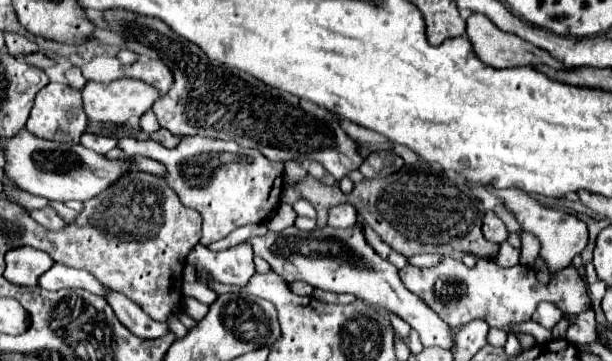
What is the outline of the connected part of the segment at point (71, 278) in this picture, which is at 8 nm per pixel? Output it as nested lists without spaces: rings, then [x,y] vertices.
[[[55,263],[47,273],[43,273],[39,277],[39,287],[49,291],[73,287],[73,289],[87,289],[95,295],[103,295],[103,285],[93,275],[89,275],[87,271],[81,271],[81,269],[65,267],[61,263]]]

